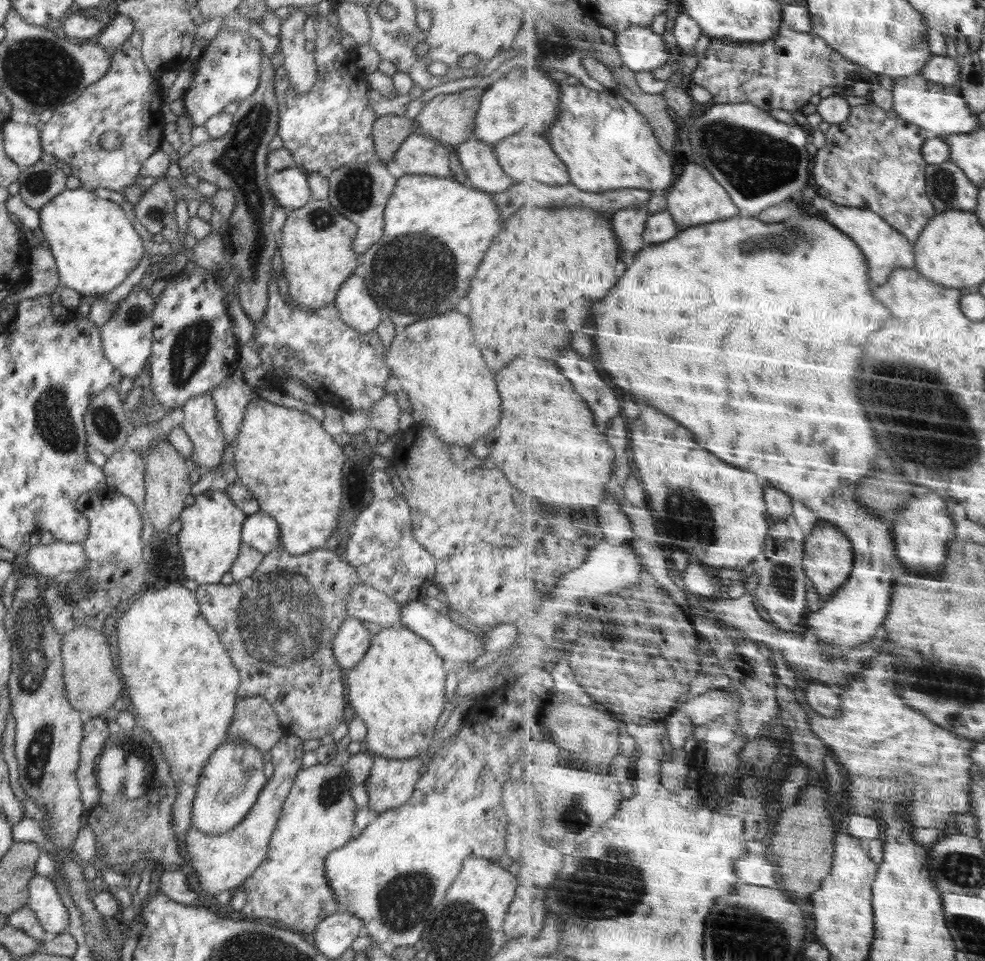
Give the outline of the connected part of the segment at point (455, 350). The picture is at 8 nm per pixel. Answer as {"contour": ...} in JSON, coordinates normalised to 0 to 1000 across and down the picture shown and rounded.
{"contour":[[[457,323],[453,327],[432,330],[430,333],[411,338],[410,343],[402,347],[399,352],[391,375],[402,403],[408,405],[414,412],[414,418],[418,420],[423,437],[432,440],[432,443],[443,452],[444,457],[453,464],[465,463],[475,466],[481,458],[489,456],[497,445],[502,445],[502,441],[506,441],[510,427],[504,398],[483,360],[477,333],[467,325]]]}

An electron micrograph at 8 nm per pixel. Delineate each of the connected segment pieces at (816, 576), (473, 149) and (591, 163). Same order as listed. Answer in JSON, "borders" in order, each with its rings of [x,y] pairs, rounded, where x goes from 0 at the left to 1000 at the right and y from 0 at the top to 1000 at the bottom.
{"borders":[[[[832,543],[824,550],[817,566],[817,591],[821,602],[827,608],[835,622],[844,623],[866,599],[869,574],[863,557],[845,543]]],[[[482,143],[461,153],[463,161],[475,185],[475,191],[480,196],[494,200],[512,200],[523,193],[507,172],[502,152]]],[[[571,88],[571,117],[554,144],[558,146],[571,166],[578,172],[582,190],[593,198],[607,200],[647,196],[677,200],[685,191],[684,162],[668,146],[660,124],[626,94],[614,93],[607,96],[592,88]]]]}

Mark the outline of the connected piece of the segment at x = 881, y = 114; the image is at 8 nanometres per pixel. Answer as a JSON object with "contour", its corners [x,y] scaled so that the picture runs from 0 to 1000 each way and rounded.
{"contour":[[[884,104],[882,108],[869,110],[865,114],[863,123],[856,128],[846,129],[840,136],[841,151],[839,153],[830,156],[830,160],[827,163],[827,172],[825,173],[825,186],[827,194],[831,197],[831,201],[847,210],[850,210],[854,214],[875,216],[878,219],[883,219],[895,224],[903,230],[903,232],[910,238],[912,238],[916,243],[919,243],[924,250],[929,253],[935,247],[935,243],[943,235],[944,230],[953,224],[952,219],[948,212],[948,209],[944,206],[942,198],[942,186],[941,186],[941,175],[944,173],[943,169],[939,165],[938,154],[943,148],[945,140],[939,133],[932,131],[931,129],[926,129],[923,125],[916,123],[910,116],[902,117],[898,113],[893,112],[889,109],[887,105]]]}

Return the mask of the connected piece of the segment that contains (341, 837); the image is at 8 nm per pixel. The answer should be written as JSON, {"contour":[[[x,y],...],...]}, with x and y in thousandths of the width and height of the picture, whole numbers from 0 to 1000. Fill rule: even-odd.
{"contour":[[[339,793],[322,794],[314,799],[308,798],[299,807],[299,814],[288,834],[285,846],[273,874],[270,893],[259,903],[244,925],[250,929],[251,937],[245,949],[253,956],[266,958],[282,957],[290,967],[303,968],[303,971],[315,972],[324,959],[332,953],[345,948],[337,923],[332,919],[330,893],[339,883],[347,882],[357,873],[357,860],[361,837],[357,831],[356,820],[359,817],[354,803]]]}

